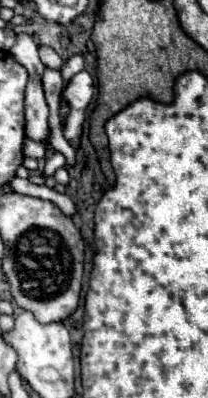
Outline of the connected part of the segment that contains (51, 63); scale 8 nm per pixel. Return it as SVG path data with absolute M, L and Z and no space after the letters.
M41 45L41 47L39 47L39 57L41 57L43 65L47 65L47 67L51 67L51 69L61 69L61 65L63 65L63 59L61 59L51 47Z

